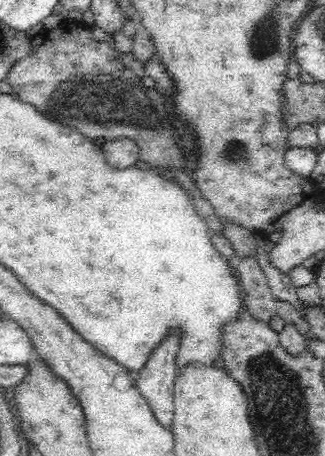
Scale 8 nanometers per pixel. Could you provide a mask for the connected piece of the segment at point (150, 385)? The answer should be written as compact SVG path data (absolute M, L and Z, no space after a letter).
M180 330L171 333L160 342L140 370L135 387L147 399L156 421L171 429L174 415L174 382L178 374L177 354L181 345Z

